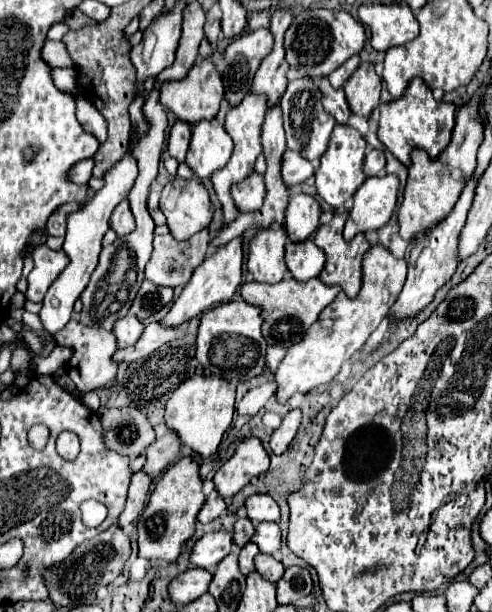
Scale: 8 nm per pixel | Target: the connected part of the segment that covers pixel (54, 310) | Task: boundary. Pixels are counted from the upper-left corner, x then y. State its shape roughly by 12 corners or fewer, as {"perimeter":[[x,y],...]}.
{"perimeter":[[126,155],[106,185],[68,217],[70,265],[38,313],[54,335],[96,269],[114,207],[138,175]]}

